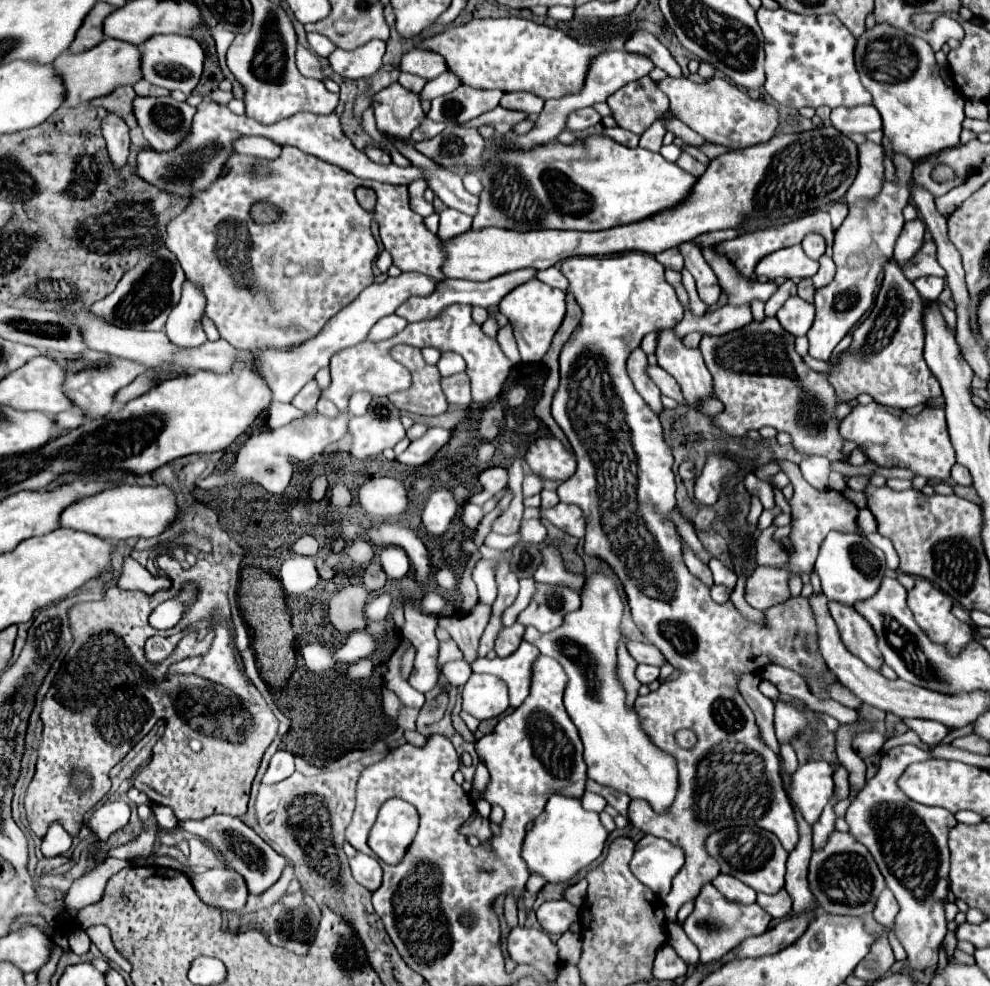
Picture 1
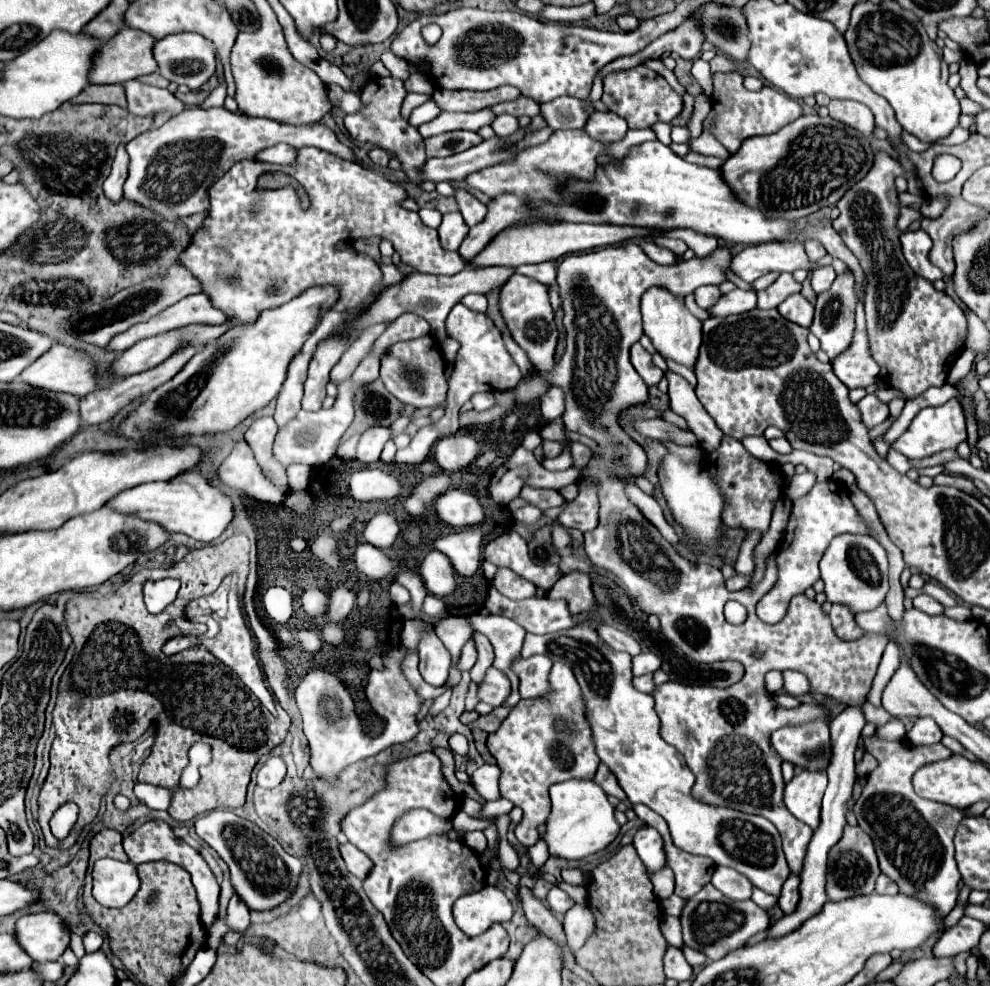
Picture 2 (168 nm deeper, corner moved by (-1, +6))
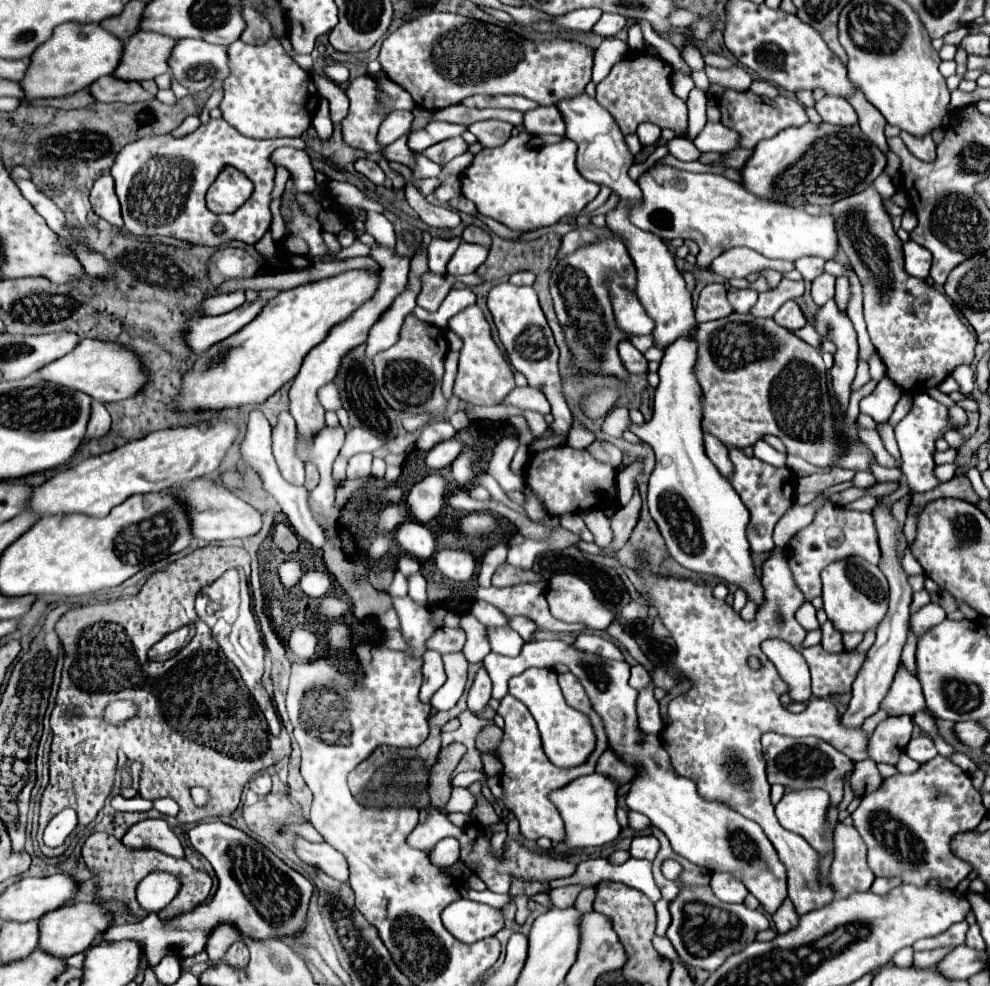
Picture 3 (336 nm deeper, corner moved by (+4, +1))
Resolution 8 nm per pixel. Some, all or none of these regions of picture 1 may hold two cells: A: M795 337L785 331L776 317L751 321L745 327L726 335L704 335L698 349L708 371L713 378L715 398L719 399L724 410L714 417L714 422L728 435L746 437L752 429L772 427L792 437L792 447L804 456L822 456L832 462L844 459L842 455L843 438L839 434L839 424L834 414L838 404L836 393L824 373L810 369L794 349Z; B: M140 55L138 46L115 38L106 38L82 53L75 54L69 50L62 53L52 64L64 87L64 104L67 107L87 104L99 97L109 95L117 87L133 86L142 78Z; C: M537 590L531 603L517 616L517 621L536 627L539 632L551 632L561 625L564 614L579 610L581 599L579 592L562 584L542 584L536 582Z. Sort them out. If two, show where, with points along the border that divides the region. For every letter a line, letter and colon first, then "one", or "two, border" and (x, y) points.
A: one
B: one
C: one

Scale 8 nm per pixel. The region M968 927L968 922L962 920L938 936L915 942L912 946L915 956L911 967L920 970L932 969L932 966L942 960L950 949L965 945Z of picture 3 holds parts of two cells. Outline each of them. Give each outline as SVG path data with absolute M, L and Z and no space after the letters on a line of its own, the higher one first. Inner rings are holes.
M962 920L961 922L951 925L950 929L938 934L938 936L915 942L915 945L913 945L912 948L915 951L958 948L958 946L965 945L968 927L968 922Z
M936 949L933 951L915 951L914 960L911 964L912 968L920 970L932 969L935 963L943 959L948 954L950 949Z

